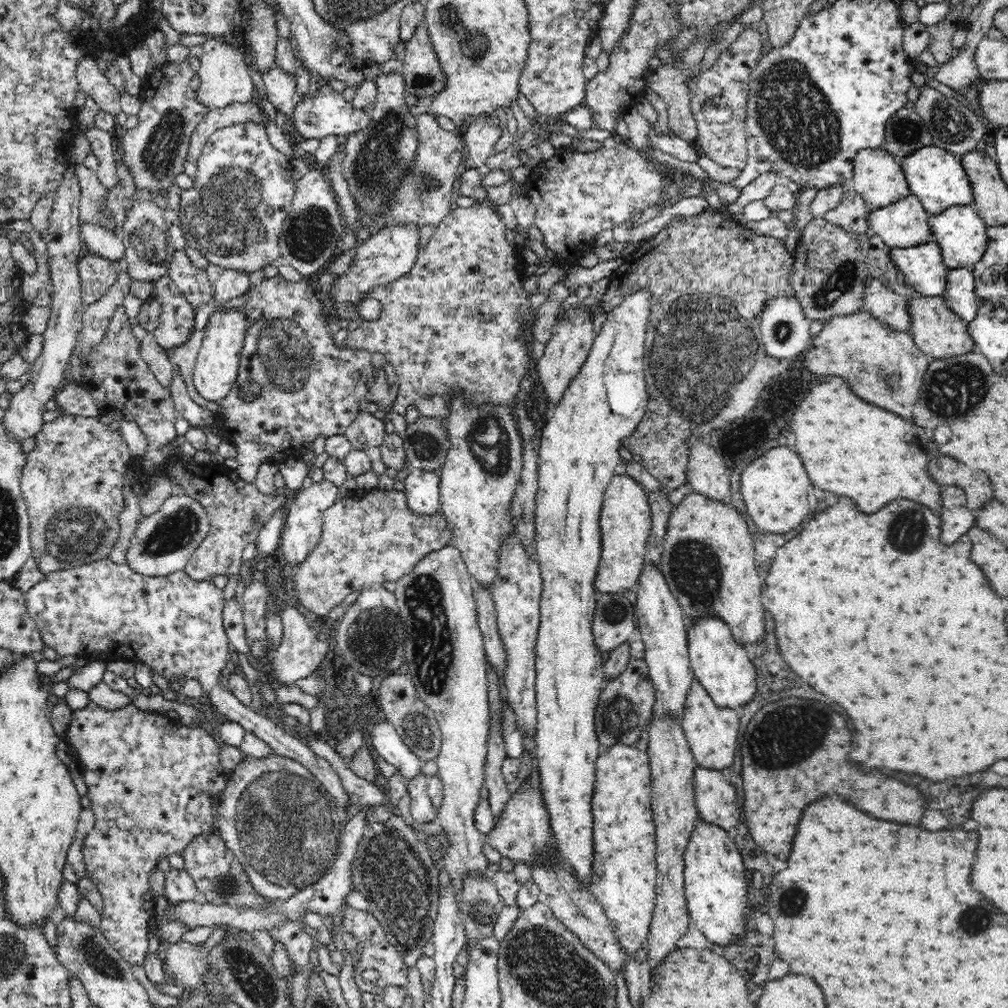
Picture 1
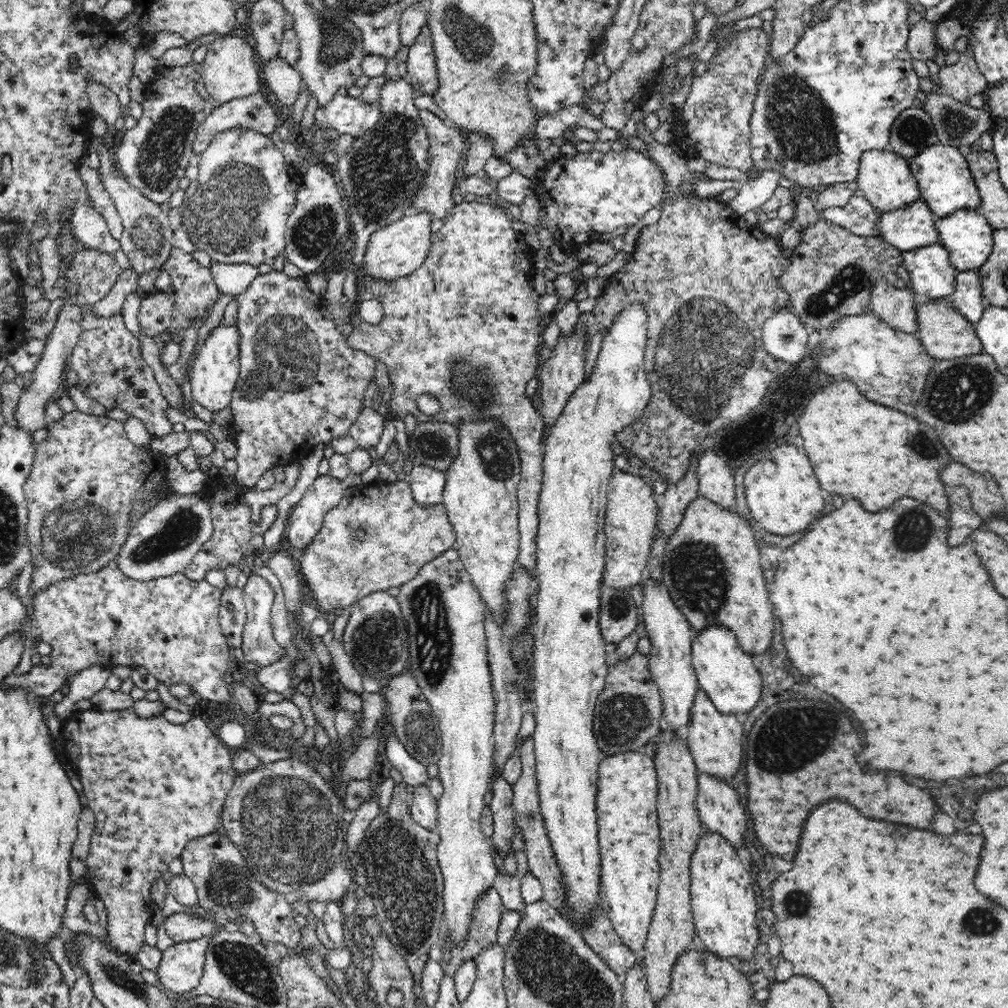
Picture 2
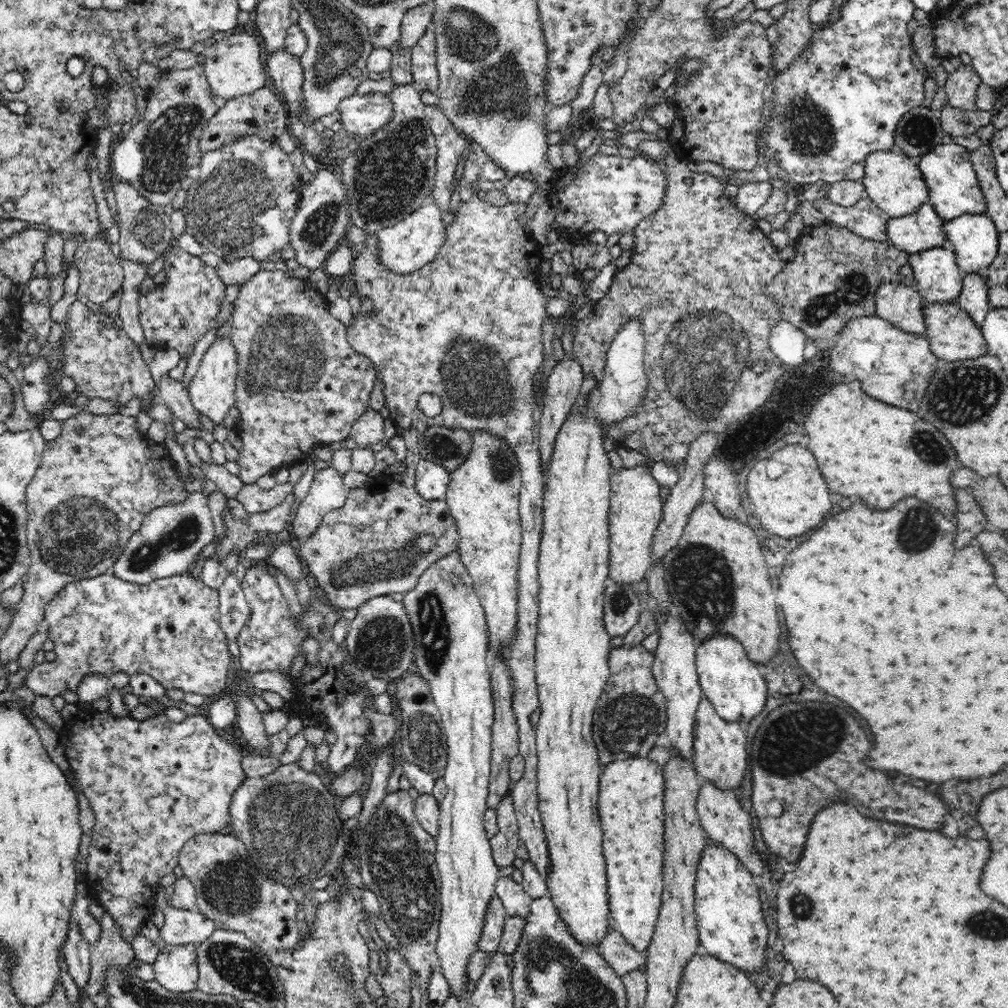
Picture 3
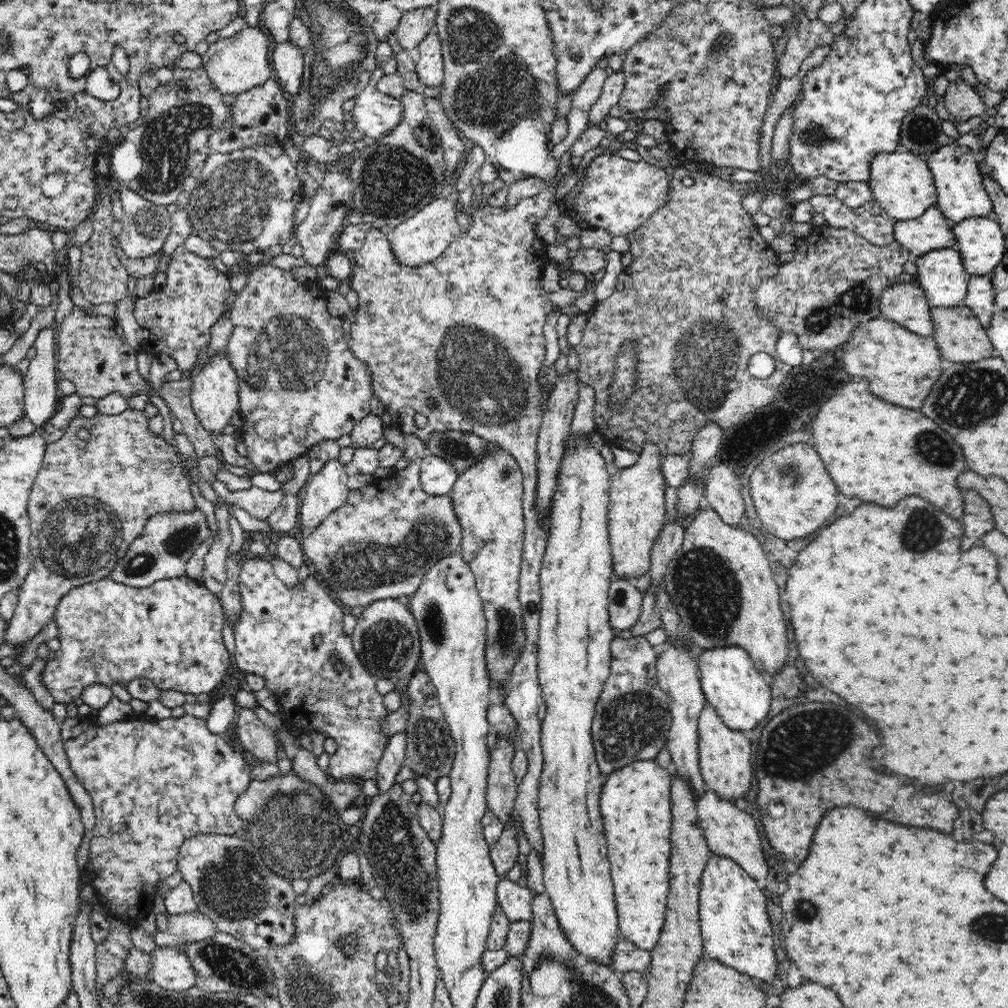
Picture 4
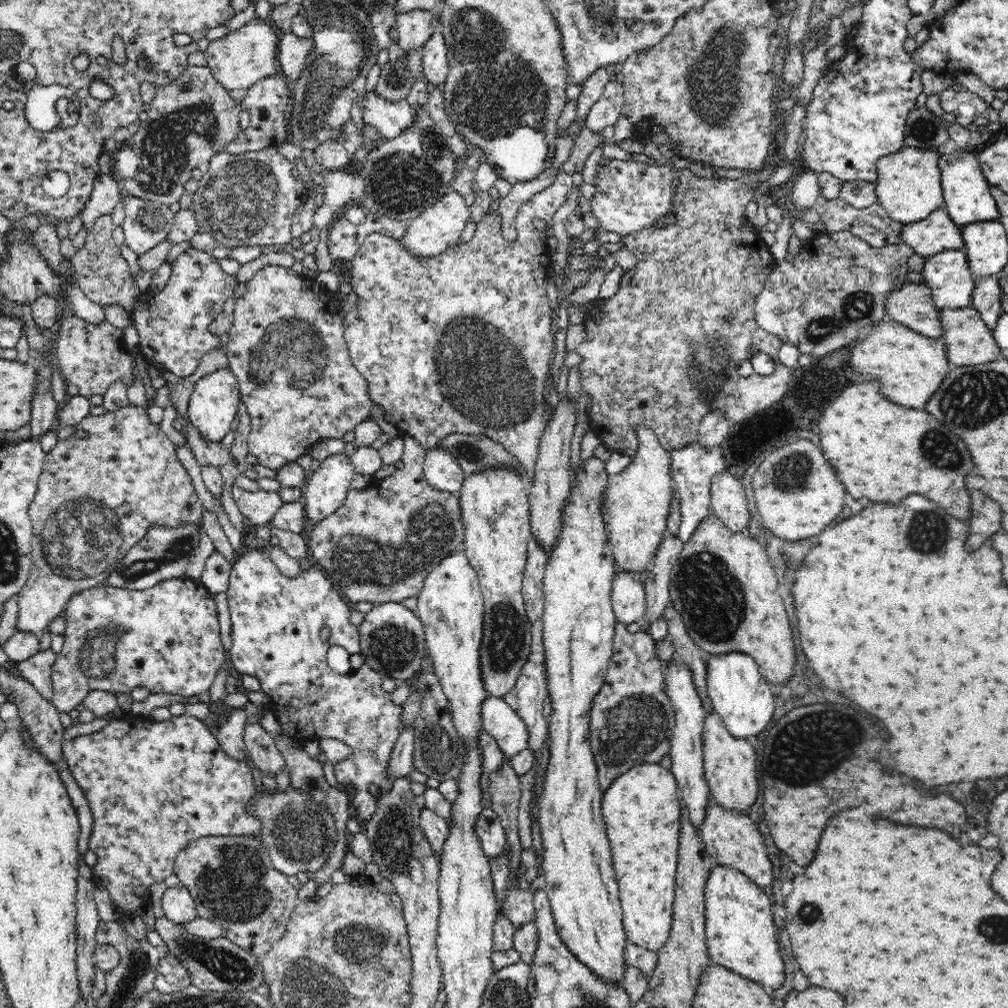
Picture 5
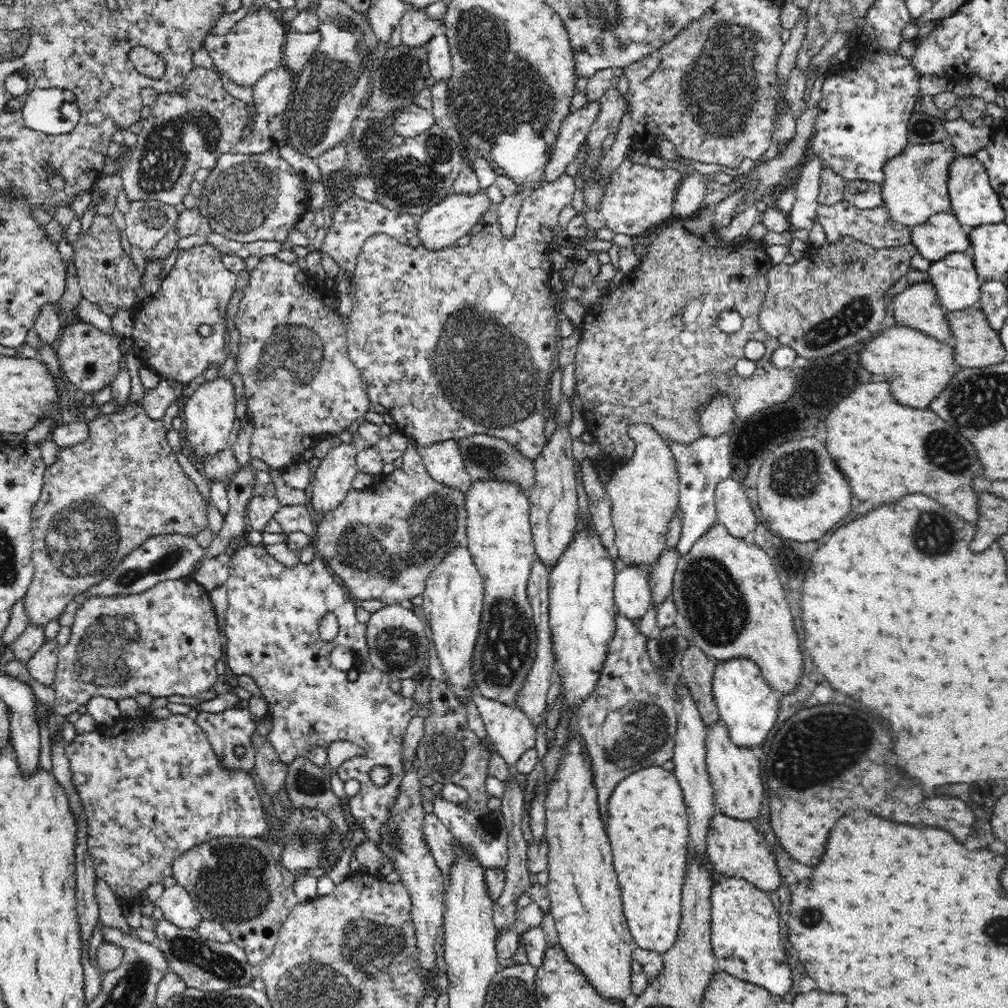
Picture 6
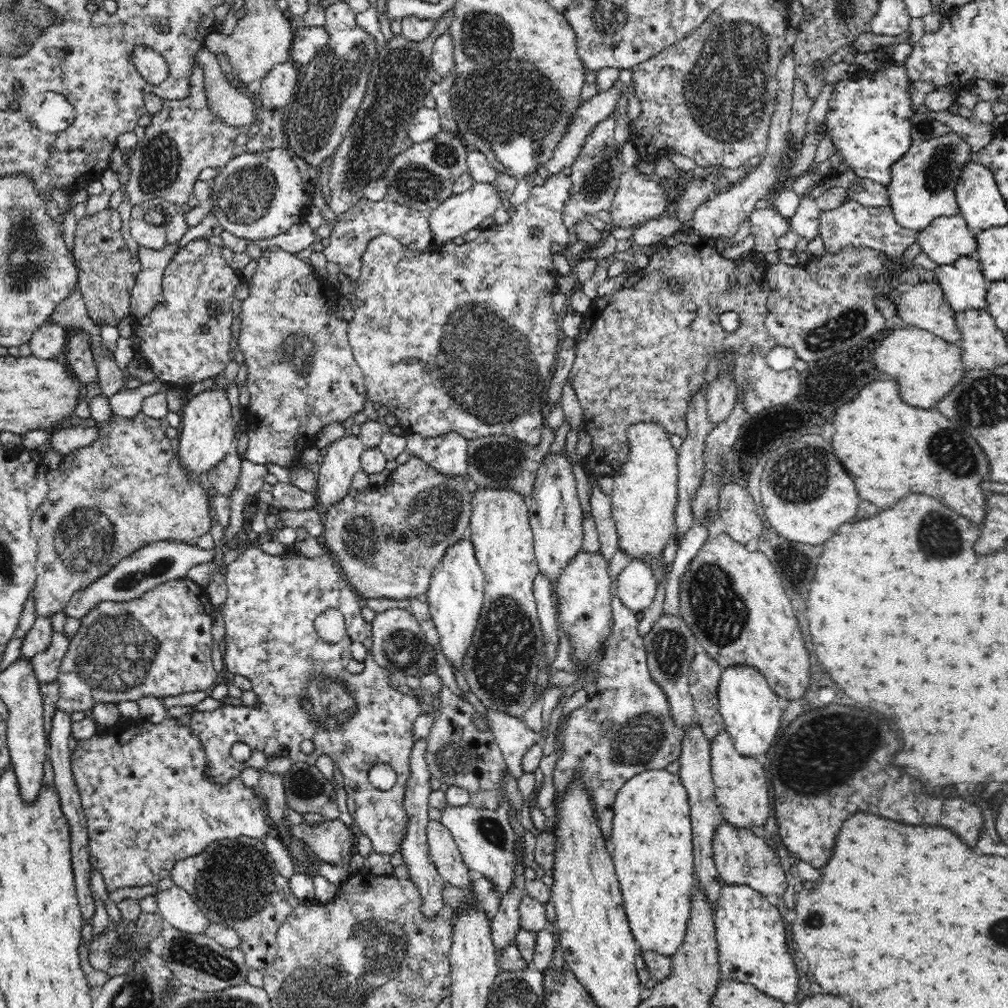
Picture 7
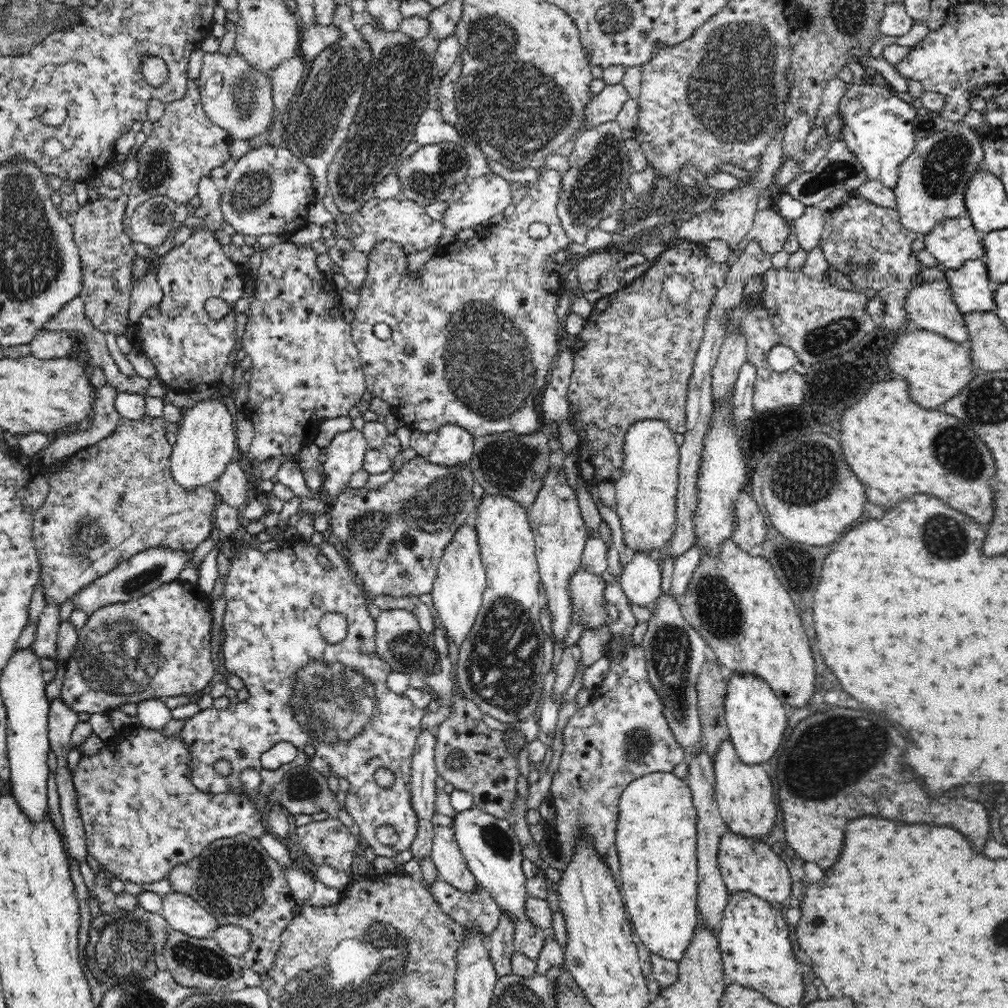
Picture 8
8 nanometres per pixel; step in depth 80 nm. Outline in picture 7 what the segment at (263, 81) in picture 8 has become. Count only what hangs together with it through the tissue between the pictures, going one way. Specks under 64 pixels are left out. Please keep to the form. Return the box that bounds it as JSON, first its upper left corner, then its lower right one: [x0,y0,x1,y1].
[195,46,260,132]

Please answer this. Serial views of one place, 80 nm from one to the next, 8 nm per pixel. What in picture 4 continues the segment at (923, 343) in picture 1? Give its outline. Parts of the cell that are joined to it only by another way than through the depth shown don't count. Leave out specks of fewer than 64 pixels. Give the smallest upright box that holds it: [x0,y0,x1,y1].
[932,306,995,364]

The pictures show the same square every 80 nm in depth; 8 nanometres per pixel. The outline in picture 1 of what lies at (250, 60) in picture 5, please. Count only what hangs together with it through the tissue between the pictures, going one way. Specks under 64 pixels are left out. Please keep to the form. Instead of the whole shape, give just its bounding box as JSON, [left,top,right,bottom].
[196,37,256,109]

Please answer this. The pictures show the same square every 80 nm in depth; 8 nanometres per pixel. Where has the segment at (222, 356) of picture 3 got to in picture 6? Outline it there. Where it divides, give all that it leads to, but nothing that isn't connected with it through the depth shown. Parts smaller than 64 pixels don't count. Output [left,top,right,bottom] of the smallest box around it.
[184,377,236,461]

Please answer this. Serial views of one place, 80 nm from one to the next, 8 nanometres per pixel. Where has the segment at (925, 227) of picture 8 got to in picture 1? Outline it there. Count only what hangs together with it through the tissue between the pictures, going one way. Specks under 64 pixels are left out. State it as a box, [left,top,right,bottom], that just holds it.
[852,148,908,208]

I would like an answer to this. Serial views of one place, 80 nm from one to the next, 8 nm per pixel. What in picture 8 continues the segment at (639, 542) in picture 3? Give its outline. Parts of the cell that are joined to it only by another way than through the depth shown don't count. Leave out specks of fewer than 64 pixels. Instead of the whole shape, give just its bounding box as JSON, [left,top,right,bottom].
[615,420,679,552]

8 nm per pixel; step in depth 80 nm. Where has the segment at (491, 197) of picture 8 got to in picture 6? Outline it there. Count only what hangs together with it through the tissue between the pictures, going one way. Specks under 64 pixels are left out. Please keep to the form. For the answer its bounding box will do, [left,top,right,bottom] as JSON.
[416,189,493,251]

